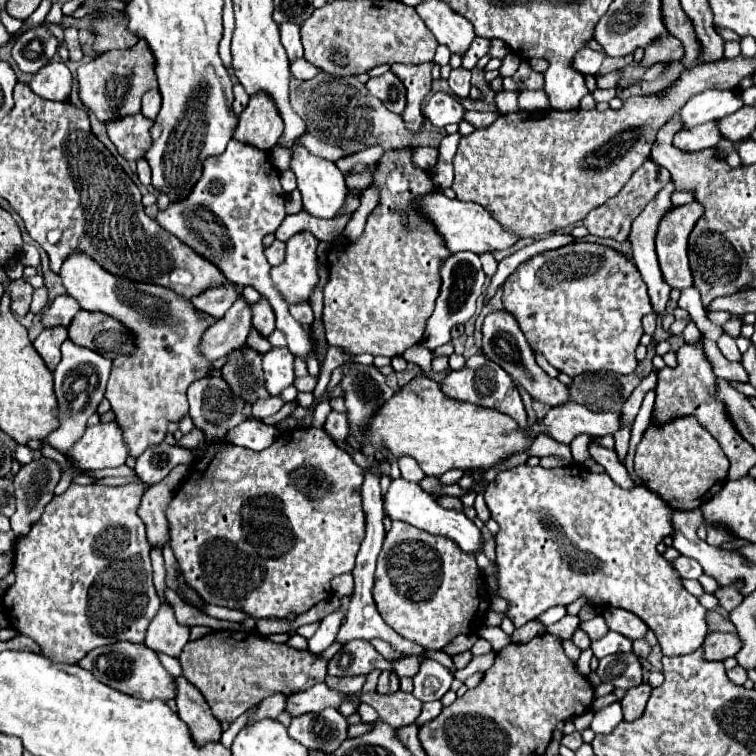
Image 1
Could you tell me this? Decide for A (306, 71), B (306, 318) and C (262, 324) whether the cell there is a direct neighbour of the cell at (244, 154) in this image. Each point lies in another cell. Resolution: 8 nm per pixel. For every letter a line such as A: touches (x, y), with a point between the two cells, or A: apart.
A: apart
B: touches (293, 317)
C: touches (271, 308)

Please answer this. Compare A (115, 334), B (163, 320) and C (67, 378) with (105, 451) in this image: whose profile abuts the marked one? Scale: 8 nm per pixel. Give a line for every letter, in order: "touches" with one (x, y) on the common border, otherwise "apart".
A: apart
B: touches (122, 436)
C: touches (76, 441)

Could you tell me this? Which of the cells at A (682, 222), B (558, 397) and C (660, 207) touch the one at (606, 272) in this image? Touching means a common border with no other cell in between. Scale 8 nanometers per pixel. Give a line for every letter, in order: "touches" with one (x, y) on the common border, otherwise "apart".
A: apart
B: touches (520, 329)
C: touches (646, 286)

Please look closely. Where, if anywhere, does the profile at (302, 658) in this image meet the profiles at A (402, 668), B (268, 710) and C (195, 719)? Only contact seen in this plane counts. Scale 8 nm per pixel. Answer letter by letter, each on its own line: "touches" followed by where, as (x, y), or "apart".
A: apart
B: touches (273, 694)
C: touches (203, 696)

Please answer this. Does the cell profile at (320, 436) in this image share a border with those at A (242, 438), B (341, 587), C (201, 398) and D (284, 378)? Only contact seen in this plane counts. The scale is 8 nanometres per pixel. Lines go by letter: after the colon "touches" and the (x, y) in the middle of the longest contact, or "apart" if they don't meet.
A: touches (253, 449)
B: touches (336, 576)
C: touches (215, 442)
D: apart

